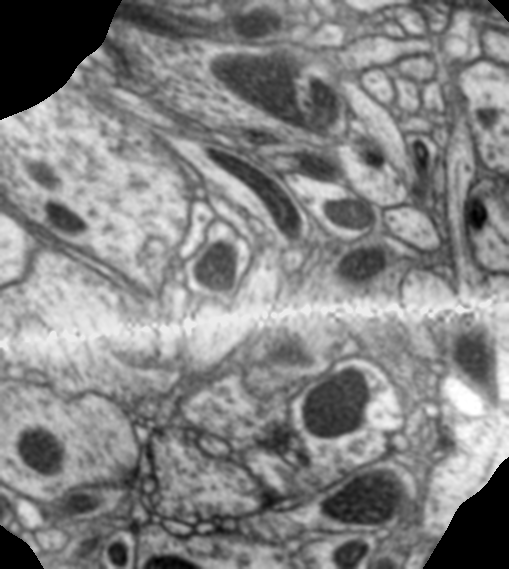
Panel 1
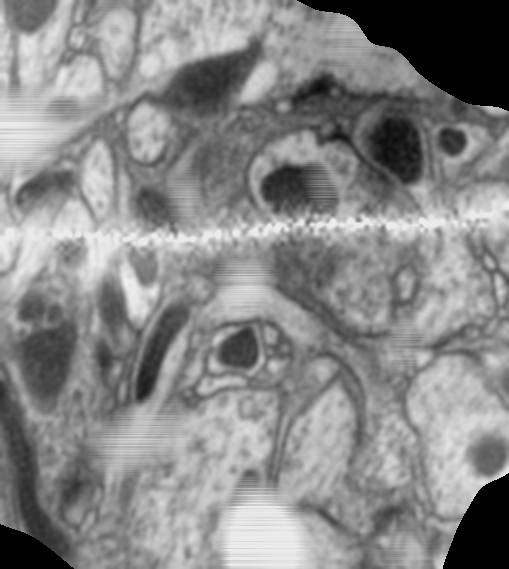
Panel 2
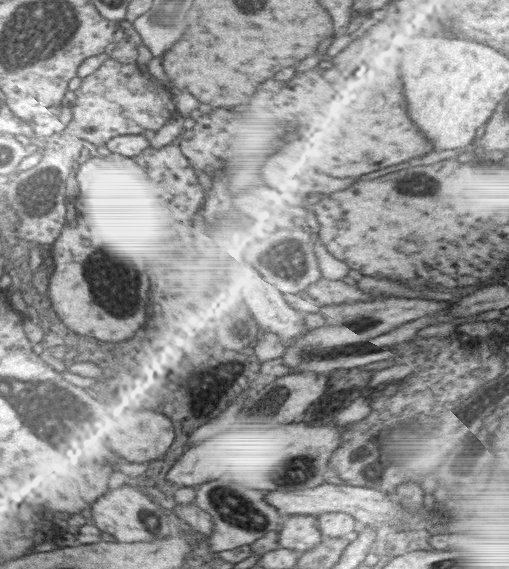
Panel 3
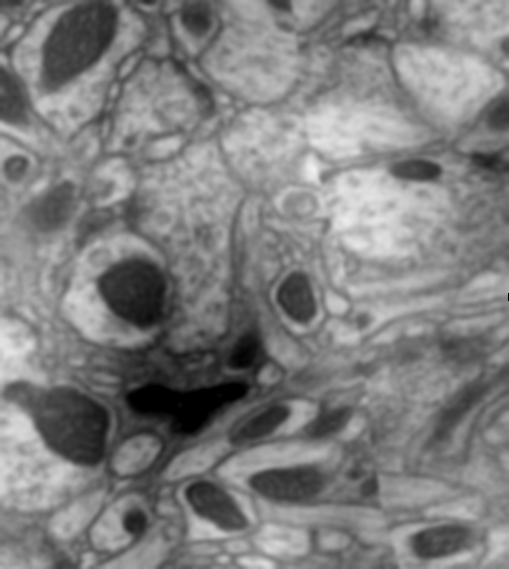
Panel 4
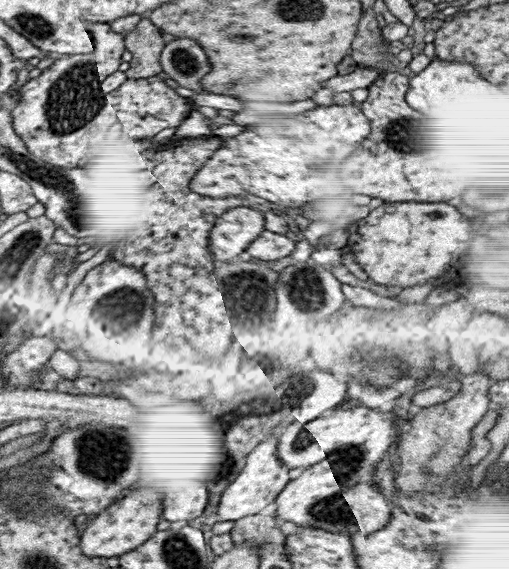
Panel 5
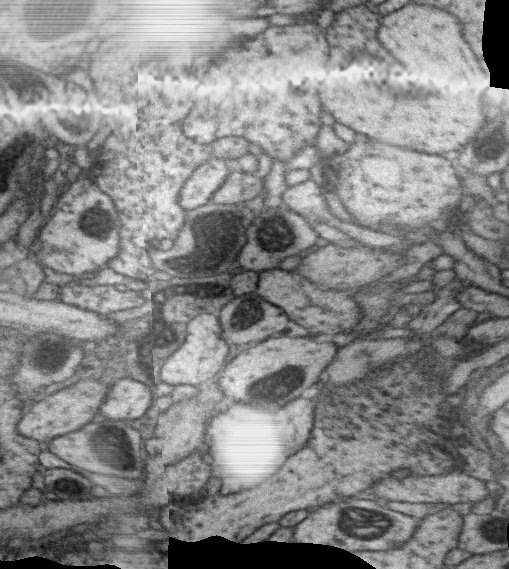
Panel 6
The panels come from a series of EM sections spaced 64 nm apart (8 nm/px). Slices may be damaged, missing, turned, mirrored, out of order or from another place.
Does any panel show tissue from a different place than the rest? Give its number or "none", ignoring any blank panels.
none

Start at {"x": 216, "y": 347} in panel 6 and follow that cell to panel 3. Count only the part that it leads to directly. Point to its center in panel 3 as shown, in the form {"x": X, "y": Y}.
{"x": 205, "y": 462}

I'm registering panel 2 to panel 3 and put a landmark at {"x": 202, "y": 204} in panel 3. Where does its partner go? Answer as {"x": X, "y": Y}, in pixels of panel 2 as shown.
{"x": 335, "y": 328}

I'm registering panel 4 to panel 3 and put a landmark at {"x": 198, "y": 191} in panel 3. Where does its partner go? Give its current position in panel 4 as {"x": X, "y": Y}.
{"x": 238, "y": 185}

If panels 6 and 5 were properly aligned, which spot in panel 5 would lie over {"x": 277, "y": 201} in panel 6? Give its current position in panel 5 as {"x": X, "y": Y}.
{"x": 305, "y": 260}

